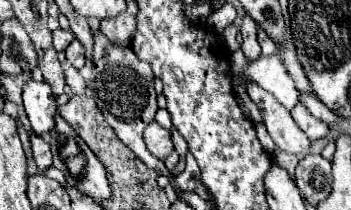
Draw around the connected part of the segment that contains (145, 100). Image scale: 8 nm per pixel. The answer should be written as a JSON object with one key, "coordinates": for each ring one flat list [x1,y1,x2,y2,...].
{"coordinates":[[102,33,94,35,96,45,94,45,94,57,92,57,92,77,90,77,90,87,94,89,94,99,100,105,100,111,104,113,106,121,112,125,120,141,124,141,138,157,144,161,150,169,156,169,156,173,168,177,168,181,174,185,176,175,160,161,156,159,146,143,144,143,144,129,148,123,154,121,154,115,158,111,156,105,156,91,154,91,154,73,148,63,142,63,130,47,122,49,112,45]]}

